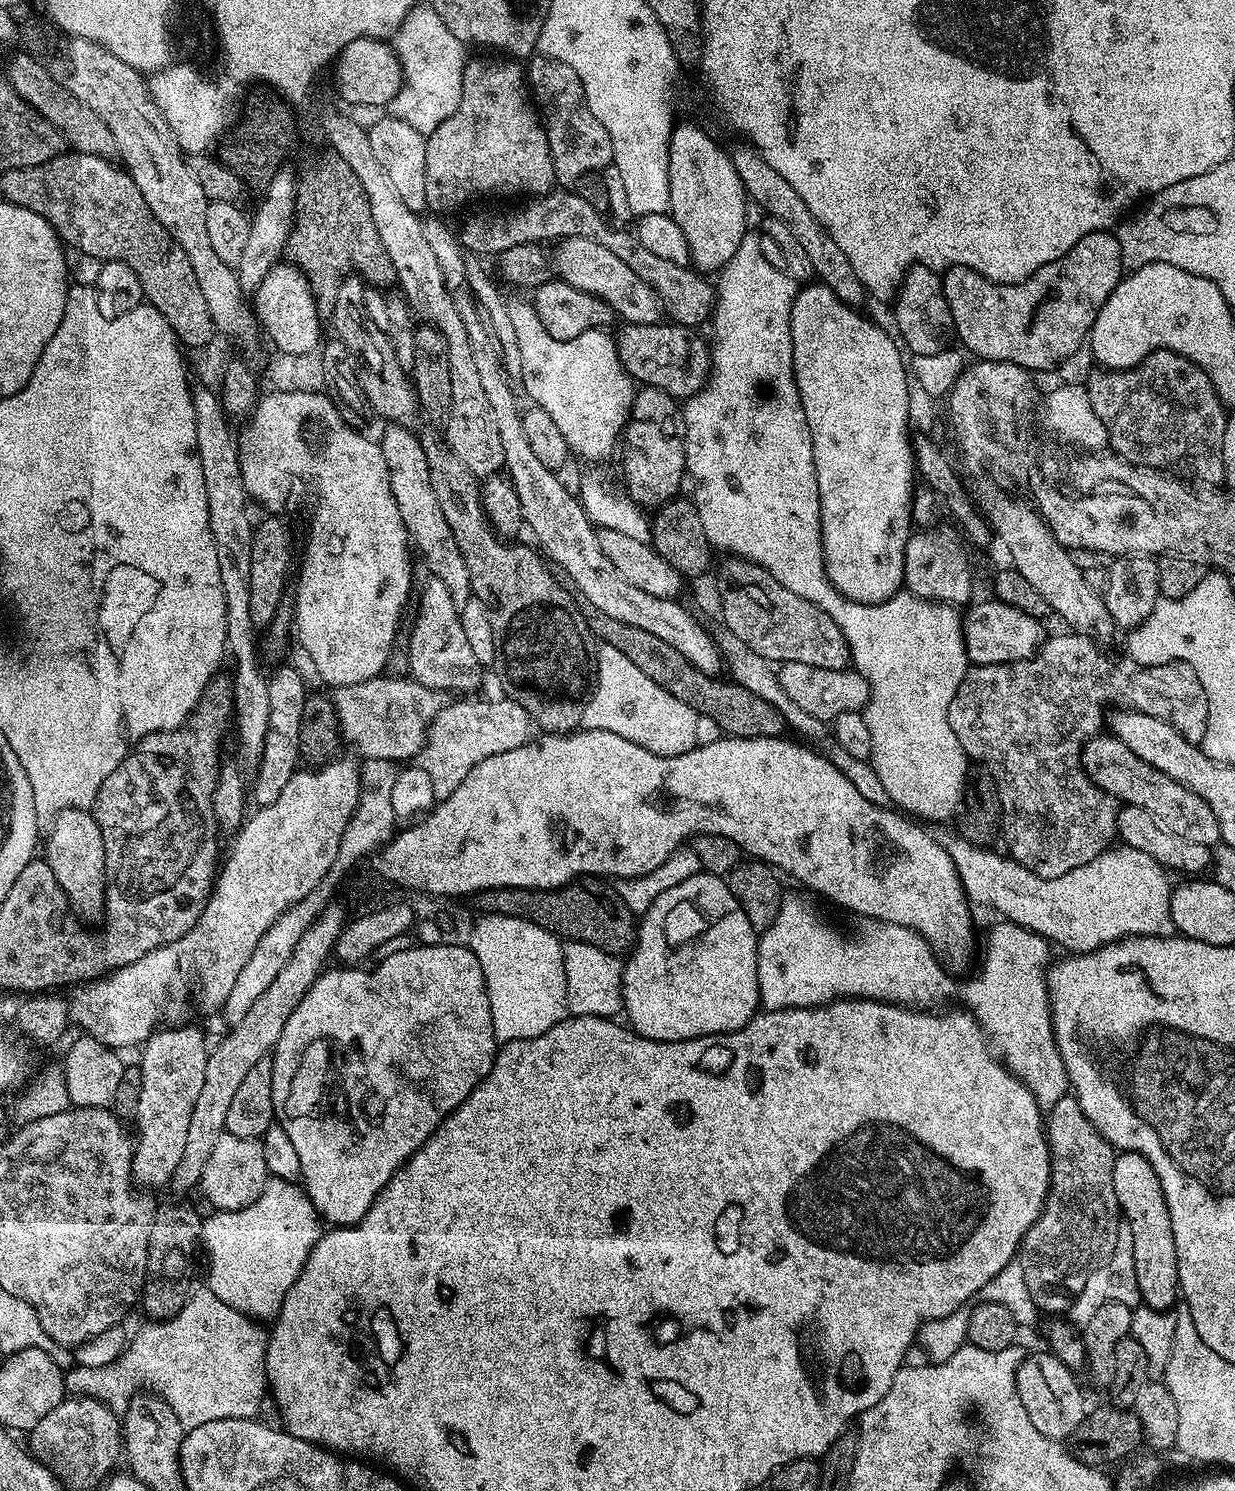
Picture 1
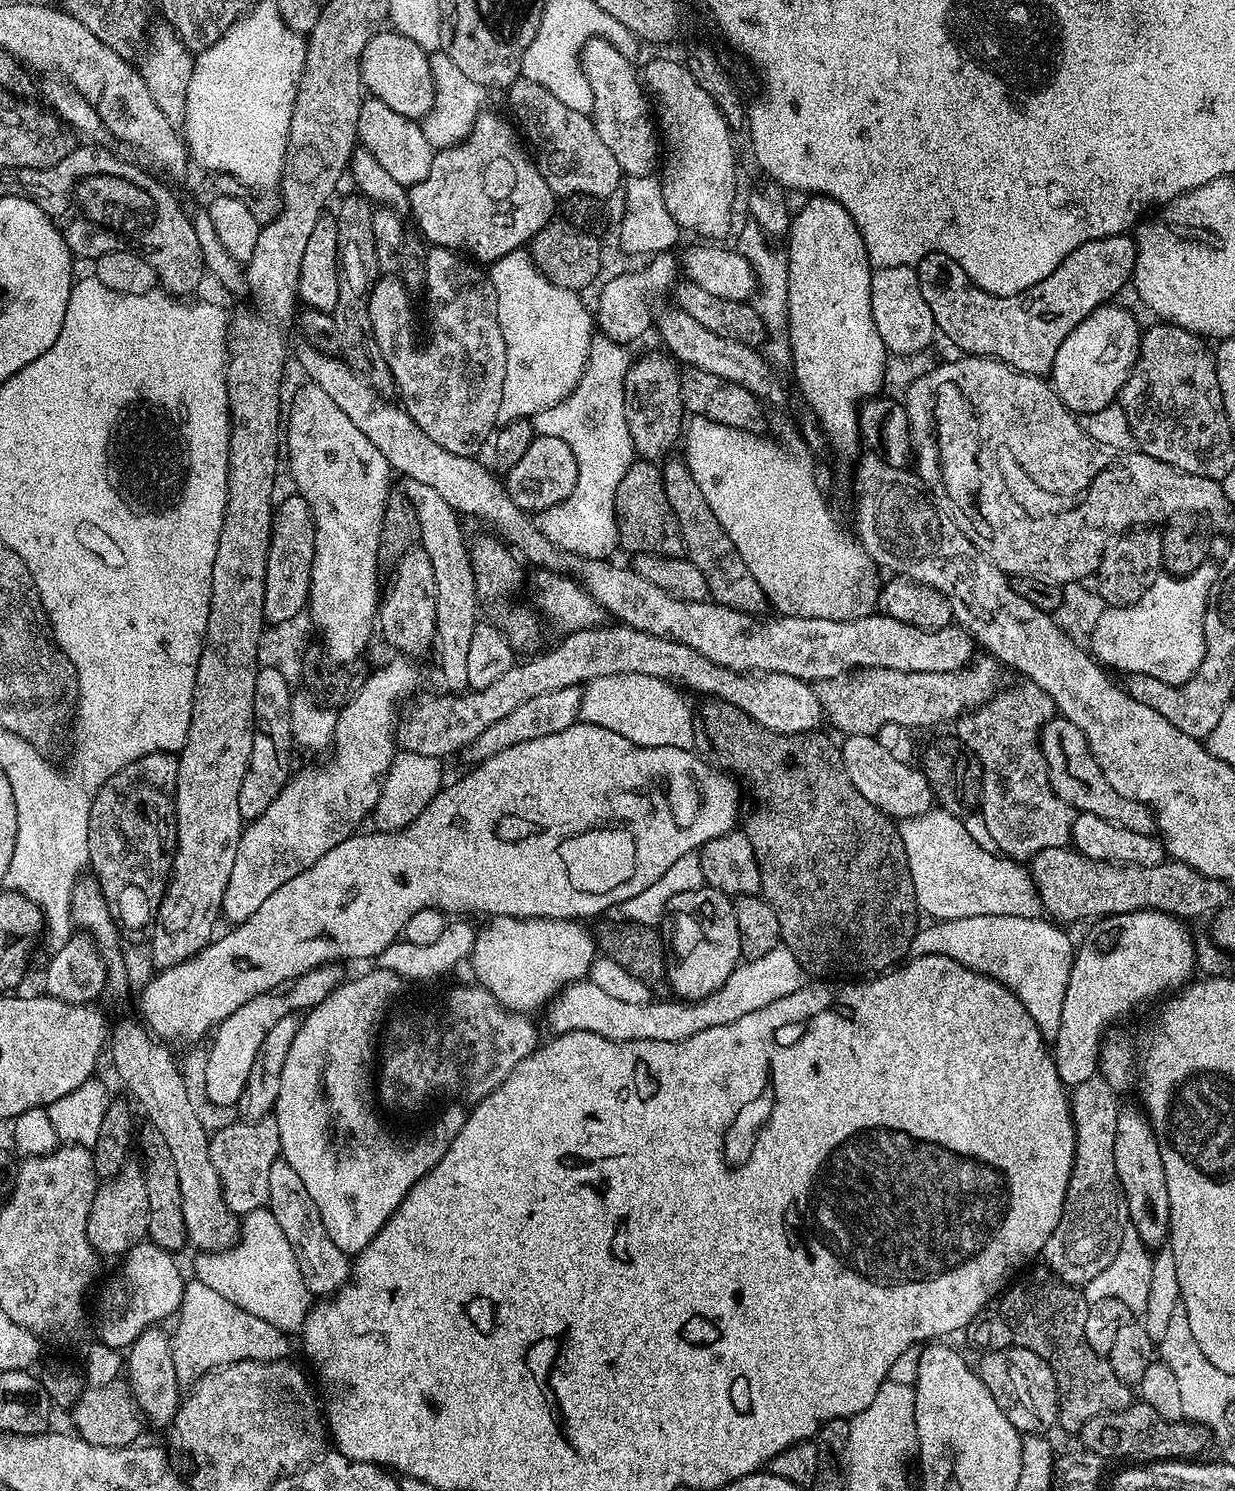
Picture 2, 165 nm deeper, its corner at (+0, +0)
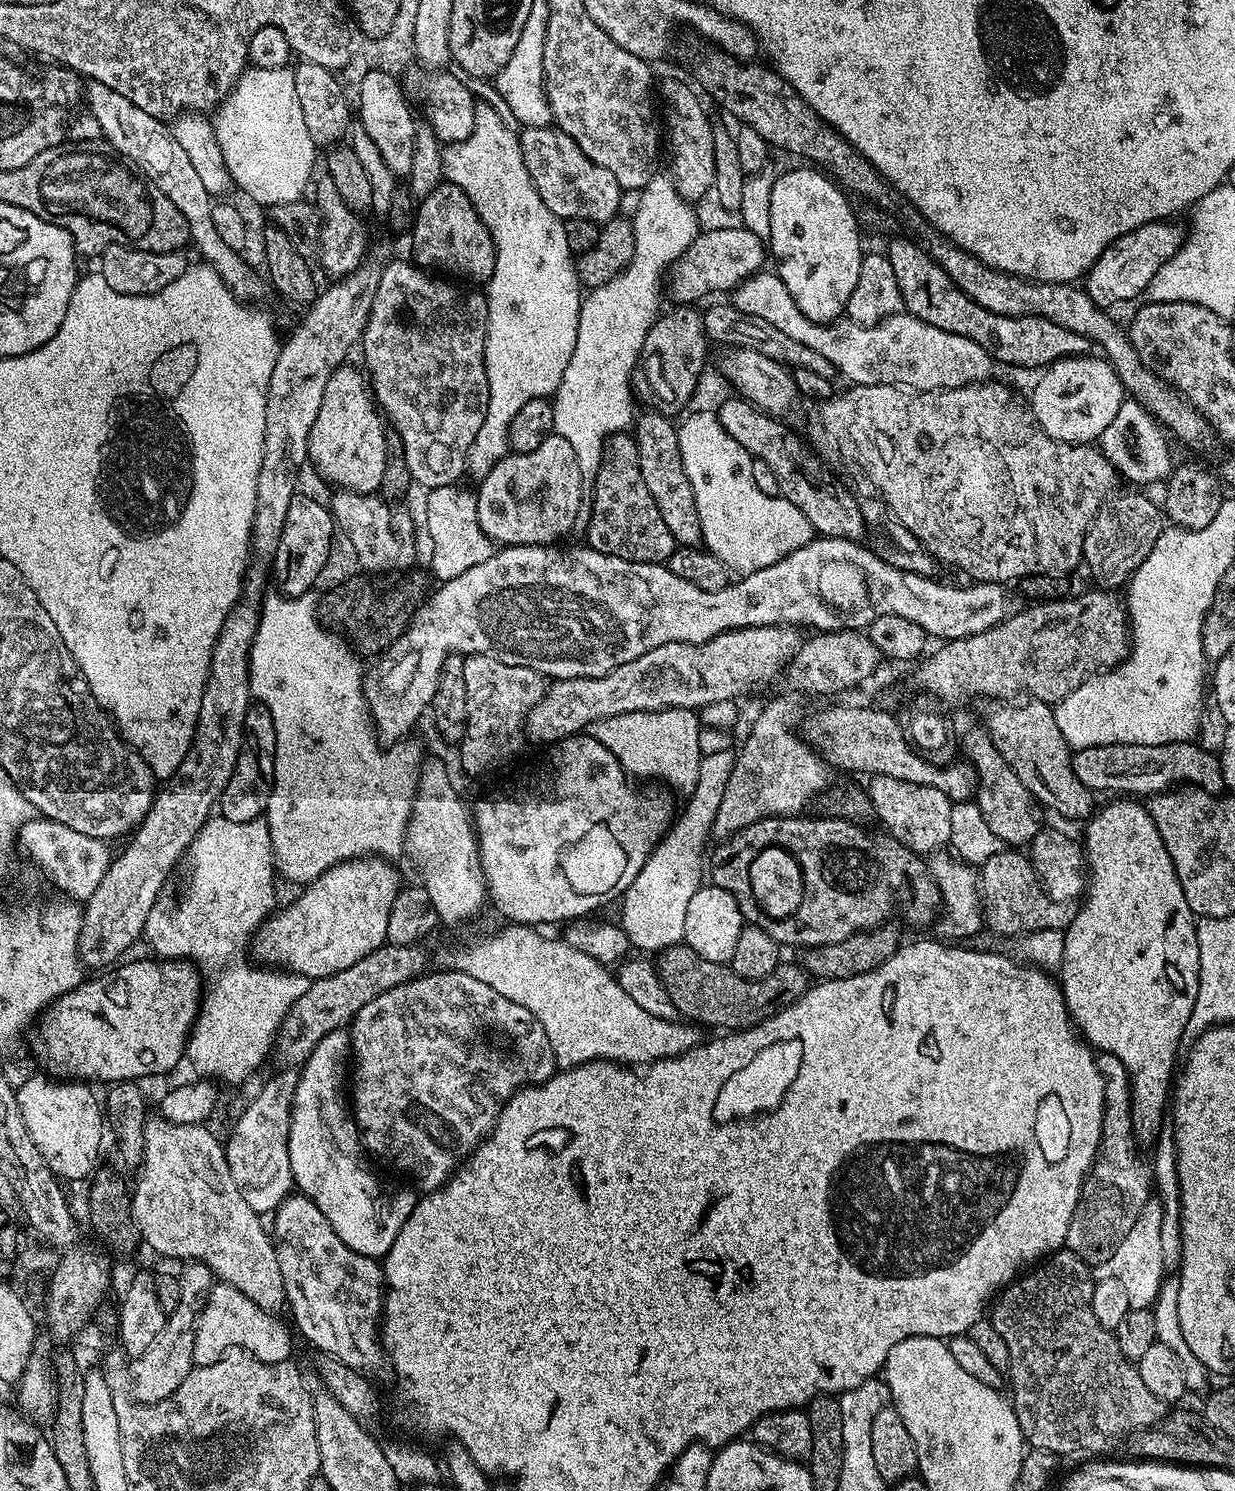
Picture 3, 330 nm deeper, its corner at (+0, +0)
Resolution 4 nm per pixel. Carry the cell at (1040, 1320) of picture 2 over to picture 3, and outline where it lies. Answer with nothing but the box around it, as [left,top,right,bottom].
[990,1250,1166,1458]

